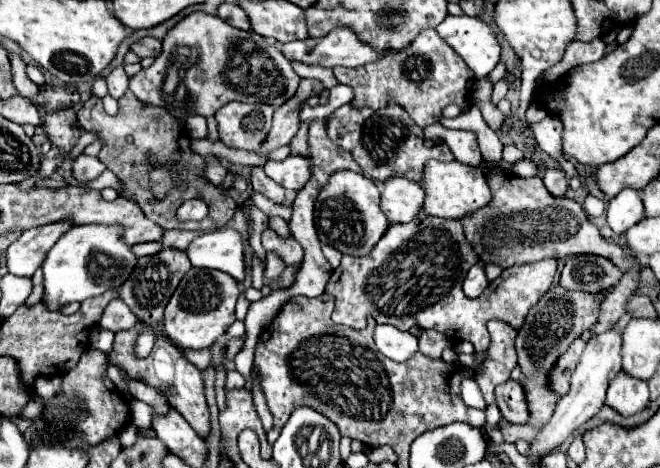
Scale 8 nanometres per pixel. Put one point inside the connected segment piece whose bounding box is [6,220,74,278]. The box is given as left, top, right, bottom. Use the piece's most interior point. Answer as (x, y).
(23, 258)

